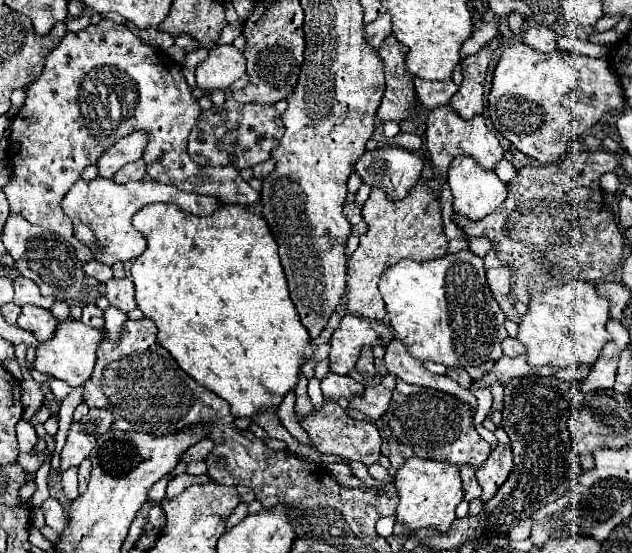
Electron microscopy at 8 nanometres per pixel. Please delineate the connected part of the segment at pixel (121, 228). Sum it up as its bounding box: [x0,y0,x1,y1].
[62,177,220,265]

